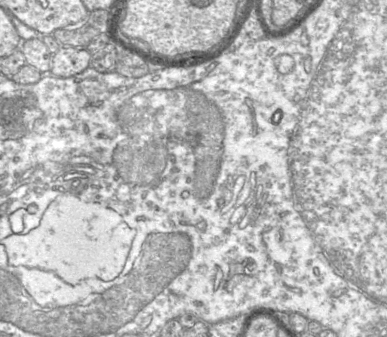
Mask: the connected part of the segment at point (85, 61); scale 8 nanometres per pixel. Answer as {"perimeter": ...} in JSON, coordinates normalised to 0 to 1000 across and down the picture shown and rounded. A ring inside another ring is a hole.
{"perimeter":[[[163,136],[134,166],[129,220],[145,228],[186,228],[235,196],[235,157],[225,142]]]}

